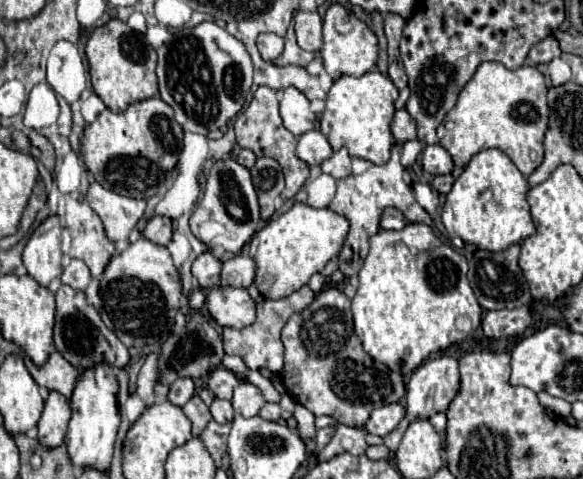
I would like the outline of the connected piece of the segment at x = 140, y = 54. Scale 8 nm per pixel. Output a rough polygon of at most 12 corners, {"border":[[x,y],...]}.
{"border":[[110,19],[86,43],[104,105],[126,111],[158,93],[156,51]]}

